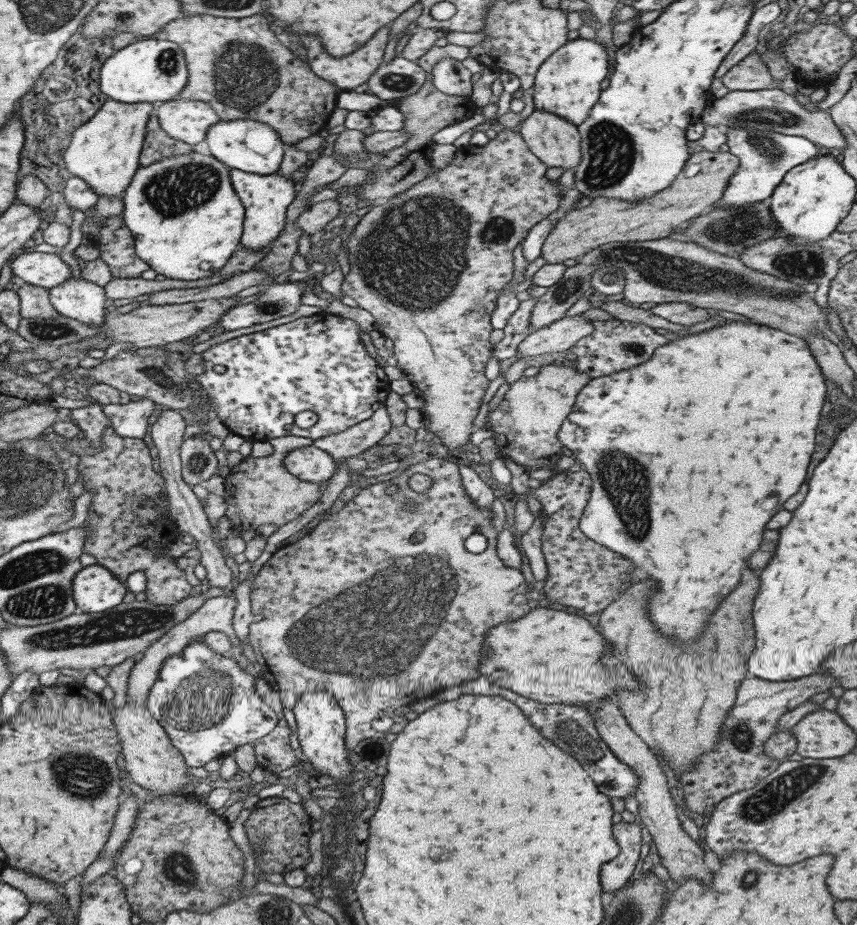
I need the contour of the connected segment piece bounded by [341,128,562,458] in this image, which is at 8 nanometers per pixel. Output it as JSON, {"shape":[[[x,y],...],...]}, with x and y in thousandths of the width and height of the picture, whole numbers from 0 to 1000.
{"shape":[[[586,138],[580,139],[580,145],[578,145],[578,147],[579,149],[571,150],[571,152],[564,158],[545,157],[544,159],[533,159],[530,170],[519,181],[510,184],[510,188],[496,191],[494,195],[481,199],[477,203],[475,203],[475,205],[470,205],[470,208],[461,210],[461,212],[456,212],[449,216],[441,217],[439,218],[439,221],[435,219],[434,225],[431,226],[421,235],[421,237],[417,241],[417,244],[414,244],[414,246],[410,249],[410,252],[406,254],[406,258],[403,261],[405,270],[404,278],[408,292],[406,297],[400,301],[400,307],[398,307],[398,318],[400,318],[401,320],[407,320],[407,322],[411,322],[415,326],[417,332],[424,333],[424,335],[428,335],[431,339],[434,339],[436,344],[435,354],[438,358],[443,360],[445,363],[447,363],[448,365],[454,365],[454,368],[459,370],[461,376],[459,377],[457,385],[461,386],[461,388],[463,389],[463,398],[469,402],[470,405],[474,406],[475,411],[481,416],[484,426],[494,431],[494,435],[496,436],[496,438],[491,442],[491,448],[494,448],[495,452],[497,453],[495,466],[501,467],[506,471],[510,471],[510,474],[515,474],[515,478],[517,478],[517,482],[519,482],[522,486],[538,486],[538,490],[533,495],[536,495],[540,491],[547,493],[547,490],[545,488],[546,483],[548,483],[547,469],[550,469],[550,467],[554,464],[552,457],[550,456],[552,456],[552,452],[554,452],[554,449],[557,448],[557,443],[561,438],[561,432],[564,428],[566,428],[566,419],[568,419],[568,415],[571,415],[568,409],[565,408],[565,399],[567,397],[568,390],[574,385],[574,374],[572,374],[571,372],[571,361],[573,361],[574,359],[574,355],[572,351],[573,339],[578,335],[580,318],[586,311],[590,309],[589,307],[592,307],[592,305],[597,303],[596,298],[599,298],[599,277],[596,275],[599,275],[599,268],[601,268],[601,266],[603,266],[603,264],[608,262],[610,257],[613,257],[614,253],[617,251],[617,248],[623,242],[627,242],[629,238],[634,238],[634,236],[636,236],[638,231],[643,231],[643,229],[645,229],[645,227],[651,224],[651,222],[653,221],[653,216],[656,215],[652,211],[652,201],[650,195],[641,195],[636,192],[636,177],[634,177],[634,175],[631,175],[631,173],[629,173],[621,164],[617,164],[615,157],[613,156],[611,151],[608,150],[608,147],[603,143],[596,143]]]}

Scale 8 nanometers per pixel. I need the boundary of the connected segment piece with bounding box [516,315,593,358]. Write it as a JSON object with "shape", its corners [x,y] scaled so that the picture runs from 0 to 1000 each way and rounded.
{"shape":[[[677,341],[653,344],[613,364],[602,377],[602,386],[617,387],[662,381],[676,368],[692,359],[690,348],[687,344]]]}

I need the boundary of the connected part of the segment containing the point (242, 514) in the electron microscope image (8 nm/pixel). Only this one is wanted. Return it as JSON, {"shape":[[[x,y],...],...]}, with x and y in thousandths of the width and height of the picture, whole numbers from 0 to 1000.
{"shape":[[[335,470],[314,475],[319,488],[307,494],[285,494],[280,502],[270,506],[261,517],[265,548],[261,557],[270,564],[271,574],[298,574],[300,569],[330,569],[347,561],[356,551],[370,548],[376,530],[372,522],[362,522],[341,515],[333,506],[330,495],[337,486],[365,481],[362,474]]]}

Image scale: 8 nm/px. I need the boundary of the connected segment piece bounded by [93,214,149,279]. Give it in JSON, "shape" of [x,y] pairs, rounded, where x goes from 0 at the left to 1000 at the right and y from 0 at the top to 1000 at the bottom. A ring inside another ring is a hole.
{"shape":[[[134,231],[118,240],[116,254],[109,264],[116,269],[116,280],[125,286],[132,302],[160,301],[174,290],[156,272],[156,257],[141,232]]]}

